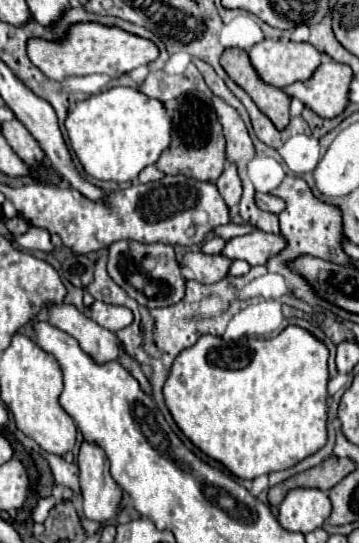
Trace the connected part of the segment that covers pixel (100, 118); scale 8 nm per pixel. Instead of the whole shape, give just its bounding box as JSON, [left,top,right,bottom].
[65,87,173,183]

